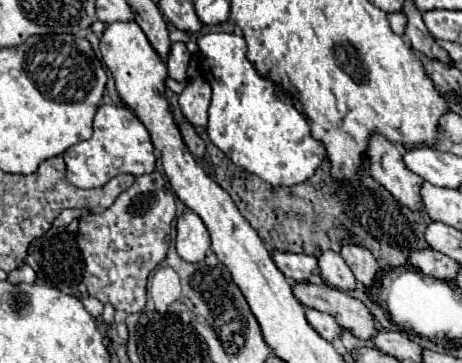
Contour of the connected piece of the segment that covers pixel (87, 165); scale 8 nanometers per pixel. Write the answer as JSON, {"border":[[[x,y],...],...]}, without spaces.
{"border":[[[100,105],[94,115],[94,135],[64,151],[68,181],[80,189],[94,189],[108,183],[112,177],[128,173],[134,177],[152,173],[156,167],[154,145],[148,129],[128,107]]]}

